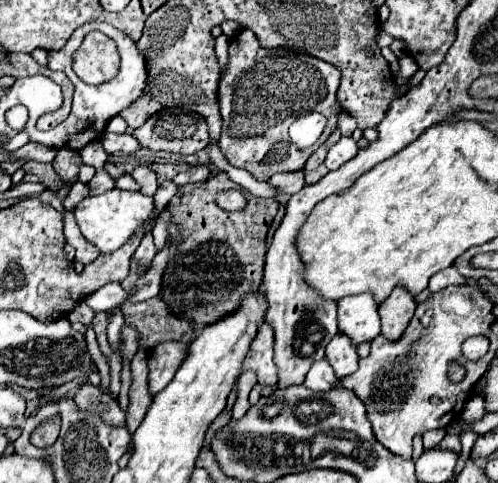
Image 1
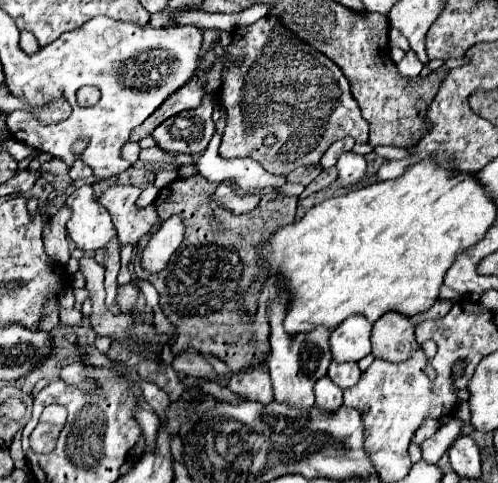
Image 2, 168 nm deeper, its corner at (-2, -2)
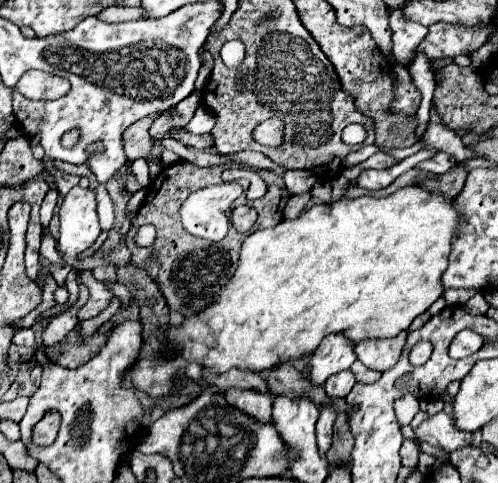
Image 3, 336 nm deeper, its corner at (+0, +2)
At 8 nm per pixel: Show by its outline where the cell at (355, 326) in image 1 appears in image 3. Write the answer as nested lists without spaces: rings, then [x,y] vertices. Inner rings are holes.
[[[333,332],[325,336],[313,352],[309,364],[309,380],[313,384],[323,384],[331,374],[351,368],[355,360],[357,356],[353,354],[353,344],[349,338],[343,332]]]

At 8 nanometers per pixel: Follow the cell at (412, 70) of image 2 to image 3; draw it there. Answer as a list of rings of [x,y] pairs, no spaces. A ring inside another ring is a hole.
[[[391,12],[389,24],[393,28],[393,42],[397,46],[397,60],[401,62],[401,66],[407,66],[407,62],[411,62],[415,58],[415,50],[423,42],[427,28],[421,24],[413,24],[413,22],[403,20],[399,12]]]

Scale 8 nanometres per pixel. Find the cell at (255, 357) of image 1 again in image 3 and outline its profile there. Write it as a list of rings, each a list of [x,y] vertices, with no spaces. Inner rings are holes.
[[[229,388],[225,392],[225,398],[235,408],[239,408],[243,412],[249,412],[249,416],[259,416],[261,422],[271,420],[271,404],[273,404],[273,394],[271,392]]]

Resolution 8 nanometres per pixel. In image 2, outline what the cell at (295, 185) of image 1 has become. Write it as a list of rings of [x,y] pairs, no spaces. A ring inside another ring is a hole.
[[[301,166],[297,170],[293,170],[287,180],[289,182],[301,182],[301,184],[309,184],[311,180],[315,180],[321,172],[321,166]]]

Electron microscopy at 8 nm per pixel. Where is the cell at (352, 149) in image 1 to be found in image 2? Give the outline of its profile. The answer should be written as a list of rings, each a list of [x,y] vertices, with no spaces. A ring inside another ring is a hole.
[[[345,152],[337,160],[337,170],[339,170],[339,178],[337,178],[339,184],[343,188],[353,188],[353,186],[359,186],[365,180],[365,176],[367,176],[367,162],[359,154]]]

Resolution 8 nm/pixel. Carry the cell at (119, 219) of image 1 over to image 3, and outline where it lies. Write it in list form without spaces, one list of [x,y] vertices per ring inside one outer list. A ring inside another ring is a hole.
[[[75,186],[67,192],[63,204],[59,206],[61,234],[57,240],[57,248],[61,254],[73,258],[93,246],[93,242],[101,234],[95,208],[97,202],[93,190]]]

